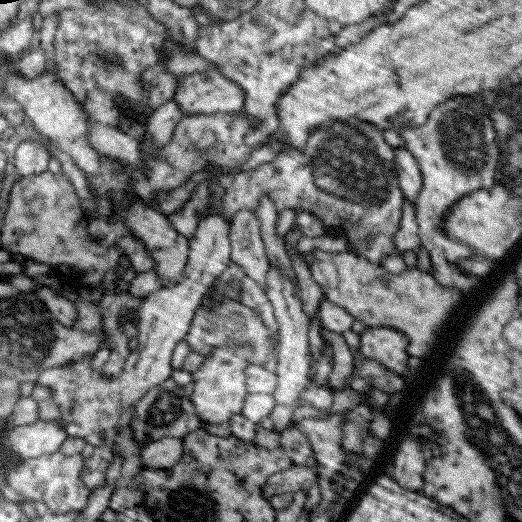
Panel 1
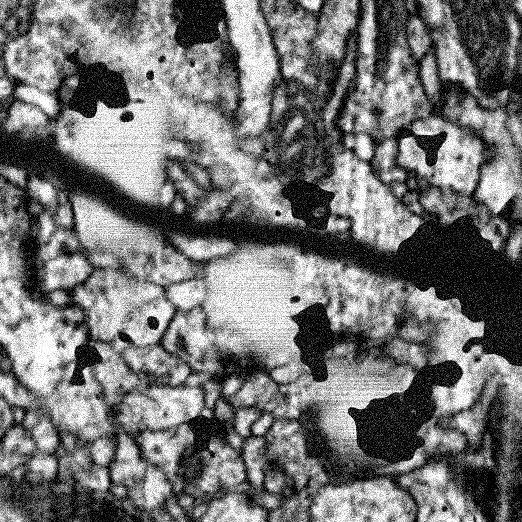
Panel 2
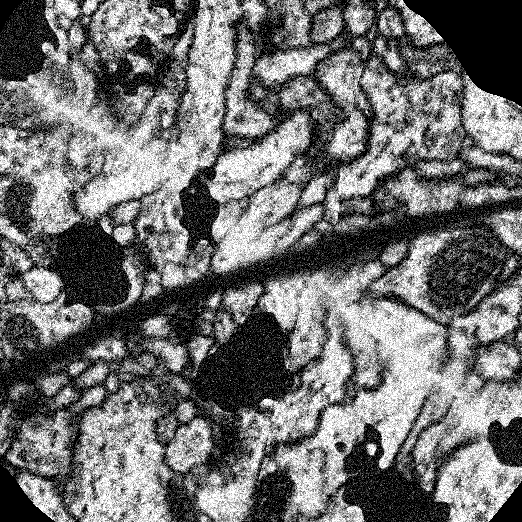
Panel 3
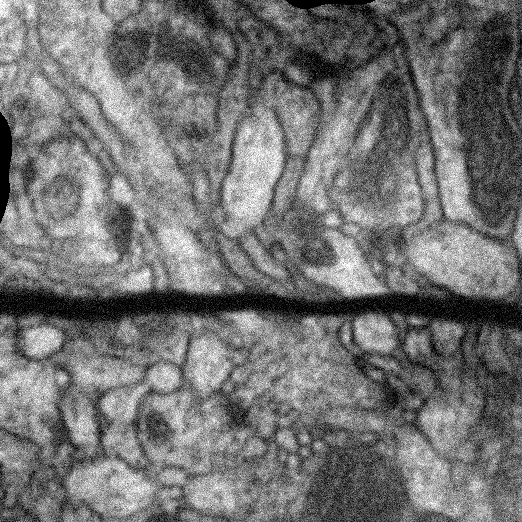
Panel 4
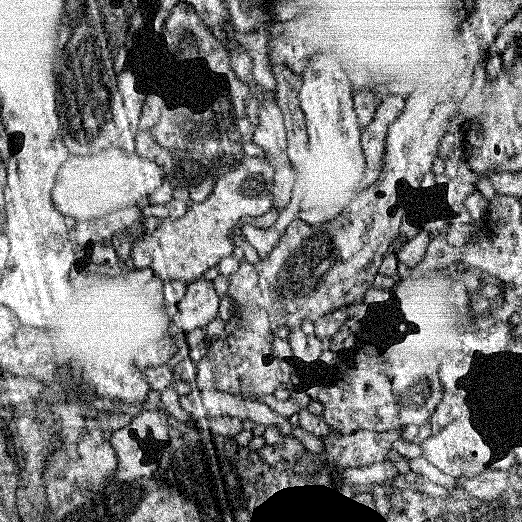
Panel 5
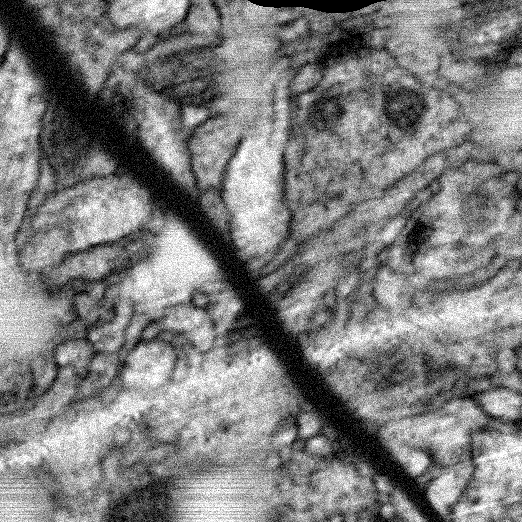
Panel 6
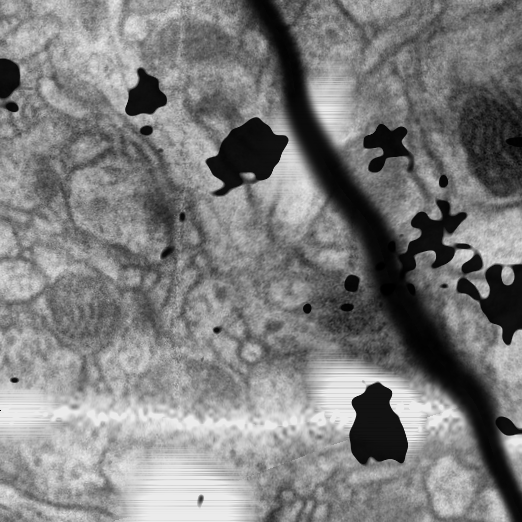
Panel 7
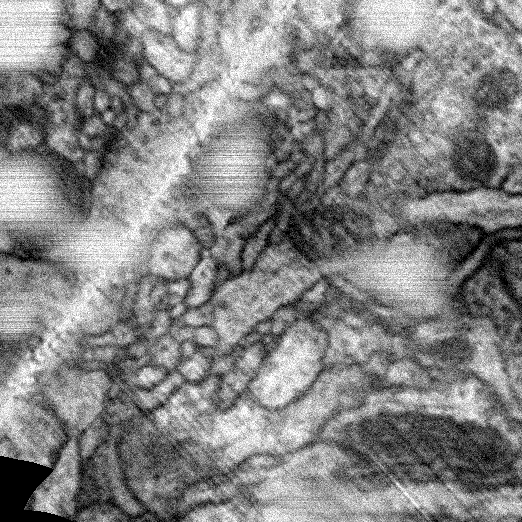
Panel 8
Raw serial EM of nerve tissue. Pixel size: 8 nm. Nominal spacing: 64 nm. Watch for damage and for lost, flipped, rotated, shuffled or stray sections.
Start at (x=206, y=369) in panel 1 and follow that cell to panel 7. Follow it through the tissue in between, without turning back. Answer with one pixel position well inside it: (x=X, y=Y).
(x=277, y=395)

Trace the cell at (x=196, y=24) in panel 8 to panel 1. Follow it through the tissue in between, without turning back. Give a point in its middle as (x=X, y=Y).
(x=164, y=454)

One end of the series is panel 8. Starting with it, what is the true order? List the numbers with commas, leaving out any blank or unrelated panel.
8, 2, 6, 4, 5, 7, 3, 1

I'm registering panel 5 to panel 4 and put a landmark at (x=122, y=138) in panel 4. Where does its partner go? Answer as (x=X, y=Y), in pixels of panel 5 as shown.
(x=475, y=58)

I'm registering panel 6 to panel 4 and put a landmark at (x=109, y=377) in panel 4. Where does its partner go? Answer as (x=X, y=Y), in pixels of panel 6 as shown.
(x=423, y=436)

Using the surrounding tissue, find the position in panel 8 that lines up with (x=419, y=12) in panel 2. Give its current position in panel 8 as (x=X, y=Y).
(x=417, y=380)

